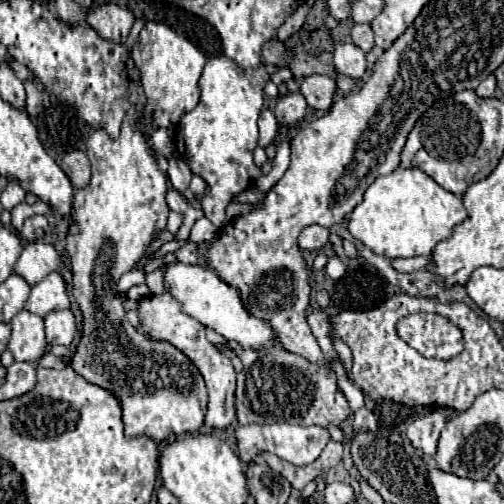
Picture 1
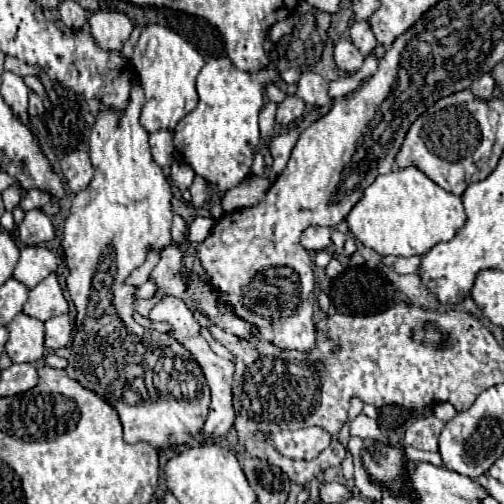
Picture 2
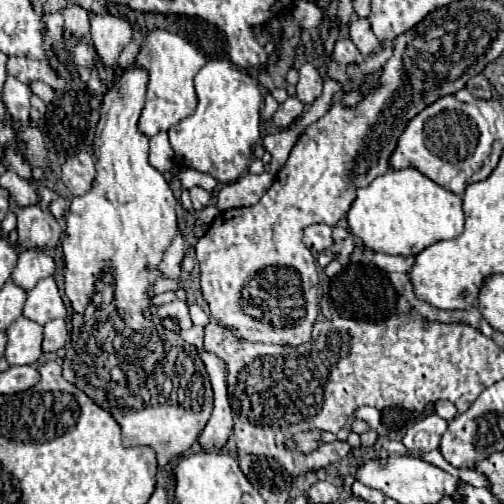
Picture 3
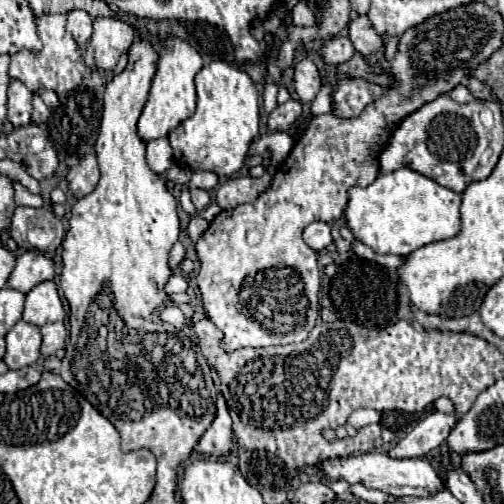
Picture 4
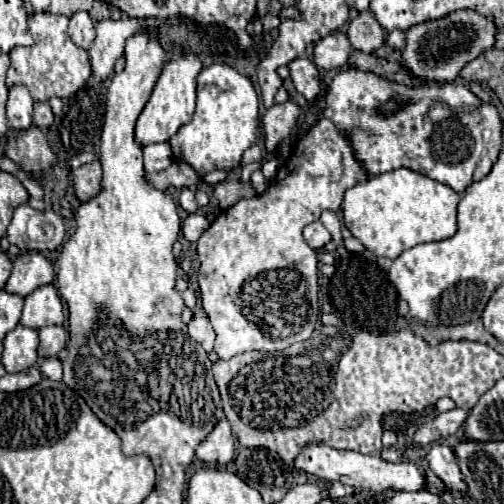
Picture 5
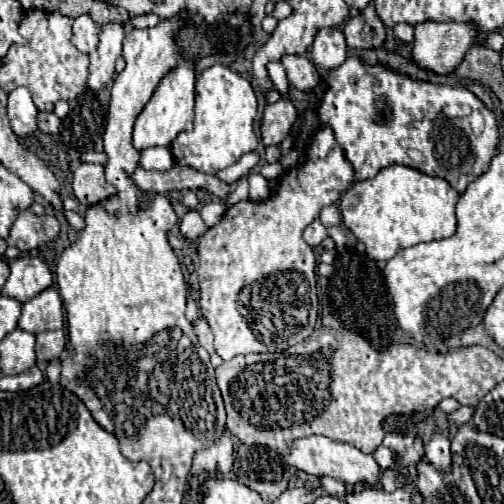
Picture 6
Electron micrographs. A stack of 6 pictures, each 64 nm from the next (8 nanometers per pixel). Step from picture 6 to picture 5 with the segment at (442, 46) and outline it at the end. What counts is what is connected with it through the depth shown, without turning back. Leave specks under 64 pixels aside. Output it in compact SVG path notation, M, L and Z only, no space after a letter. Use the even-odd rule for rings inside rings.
M462 10L444 16L442 20L430 20L412 26L406 32L406 48L402 52L404 66L414 72L414 76L434 82L450 82L454 80L462 66L468 64L468 60L474 60L480 52L494 46L496 26L492 20L480 16L474 10Z

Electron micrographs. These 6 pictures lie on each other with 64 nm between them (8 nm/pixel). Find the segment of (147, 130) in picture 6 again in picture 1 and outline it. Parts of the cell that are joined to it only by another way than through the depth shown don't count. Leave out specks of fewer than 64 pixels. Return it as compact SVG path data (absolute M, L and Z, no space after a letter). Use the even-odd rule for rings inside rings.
M148 22L142 28L140 38L130 54L134 58L136 68L140 70L142 88L146 94L146 112L152 116L150 126L152 128L176 126L182 114L190 112L200 100L198 80L206 64L206 56L192 42L178 36L168 26L156 22Z

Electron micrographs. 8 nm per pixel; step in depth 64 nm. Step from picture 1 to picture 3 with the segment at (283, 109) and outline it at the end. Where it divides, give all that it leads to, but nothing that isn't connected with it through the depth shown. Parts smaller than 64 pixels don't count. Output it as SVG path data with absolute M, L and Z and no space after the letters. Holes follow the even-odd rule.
M288 98L288 100L282 102L280 108L274 112L274 116L272 116L274 126L278 126L278 128L288 128L288 126L302 114L302 108L304 108L304 104L302 104L300 100Z

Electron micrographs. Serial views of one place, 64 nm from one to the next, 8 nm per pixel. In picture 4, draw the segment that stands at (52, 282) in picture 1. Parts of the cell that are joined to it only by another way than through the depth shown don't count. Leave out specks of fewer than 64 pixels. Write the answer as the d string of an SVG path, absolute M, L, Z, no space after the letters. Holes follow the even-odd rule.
M42 282L26 294L24 322L42 328L48 322L62 322L64 316L64 306L54 282Z

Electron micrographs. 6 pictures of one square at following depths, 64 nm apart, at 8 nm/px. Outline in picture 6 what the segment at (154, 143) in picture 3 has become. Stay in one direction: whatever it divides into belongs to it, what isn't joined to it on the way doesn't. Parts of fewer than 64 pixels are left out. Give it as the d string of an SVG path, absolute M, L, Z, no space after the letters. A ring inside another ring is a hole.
M146 148L140 152L138 166L144 170L166 172L166 170L174 168L174 158L172 158L170 148Z

